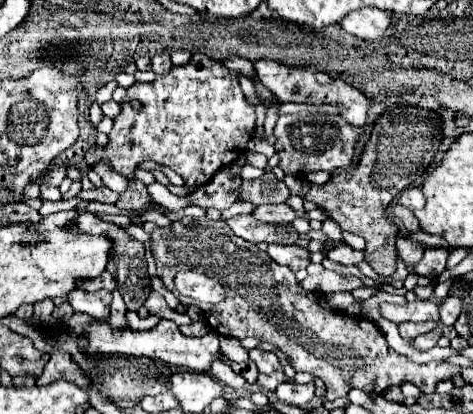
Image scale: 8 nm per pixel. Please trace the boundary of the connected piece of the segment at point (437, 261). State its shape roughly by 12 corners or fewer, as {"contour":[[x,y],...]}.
{"contour":[[425,249],[413,265],[419,277],[435,279],[443,273],[447,249]]}

